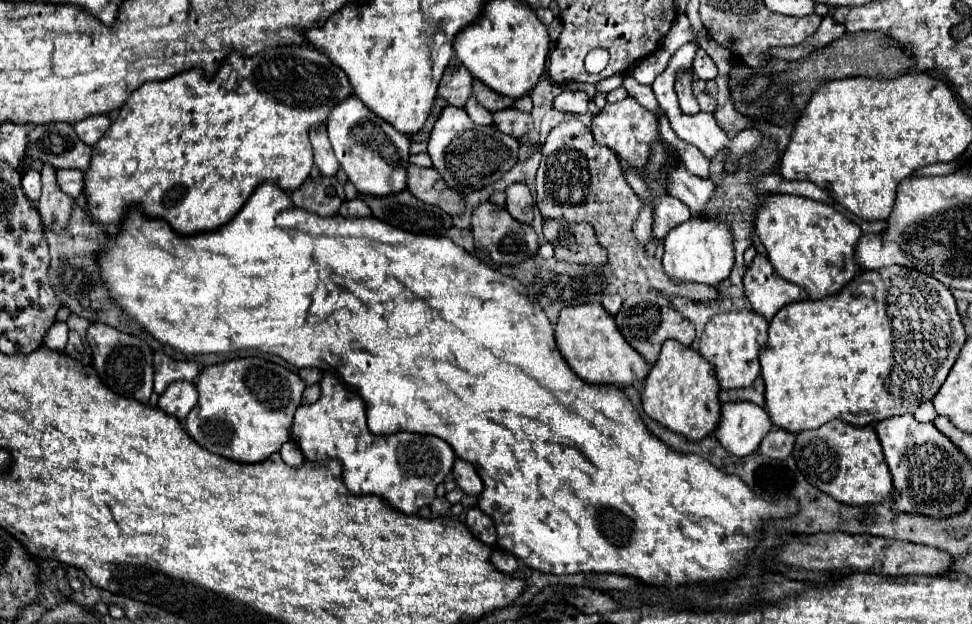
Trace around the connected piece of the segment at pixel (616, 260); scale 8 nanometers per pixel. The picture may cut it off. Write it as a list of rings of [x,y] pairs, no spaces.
[[[570,118],[560,122],[550,130],[546,142],[542,144],[542,160],[536,176],[536,198],[542,222],[586,222],[594,228],[600,246],[608,252],[608,266],[618,280],[628,280],[664,292],[666,296],[682,296],[694,302],[722,302],[716,288],[710,286],[676,286],[668,282],[660,260],[646,258],[644,248],[636,246],[632,238],[632,218],[640,210],[640,200],[634,190],[624,180],[616,154],[606,146],[600,146],[588,126],[580,120]]]

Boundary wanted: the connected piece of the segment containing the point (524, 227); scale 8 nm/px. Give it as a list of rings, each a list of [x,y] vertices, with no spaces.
[[[484,202],[480,204],[474,214],[472,214],[472,234],[474,234],[474,244],[480,250],[486,250],[490,254],[490,258],[496,264],[520,264],[528,258],[532,258],[540,244],[538,244],[538,234],[534,230],[532,224],[524,224],[524,222],[516,222],[506,208],[496,206],[492,202]]]

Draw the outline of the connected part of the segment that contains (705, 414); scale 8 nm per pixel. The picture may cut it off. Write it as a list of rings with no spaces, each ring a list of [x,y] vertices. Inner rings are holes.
[[[668,340],[664,342],[658,362],[652,366],[644,382],[642,406],[652,420],[684,436],[686,440],[696,442],[712,434],[720,422],[722,406],[718,392],[720,386],[716,382],[714,366],[710,362],[704,362],[704,358],[696,350],[680,346],[680,342],[676,340]]]

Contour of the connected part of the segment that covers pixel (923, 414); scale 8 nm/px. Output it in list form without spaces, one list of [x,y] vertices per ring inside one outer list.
[[[926,402],[924,406],[920,406],[920,410],[916,410],[916,414],[914,414],[914,418],[916,418],[918,422],[932,422],[936,416],[938,416],[938,414],[936,414],[932,402]]]

